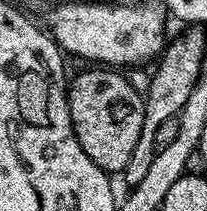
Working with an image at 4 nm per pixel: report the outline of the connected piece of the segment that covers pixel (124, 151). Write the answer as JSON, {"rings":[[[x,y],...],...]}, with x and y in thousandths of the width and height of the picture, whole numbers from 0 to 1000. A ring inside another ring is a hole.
{"rings":[[[420,322],[367,370],[338,374],[324,412],[324,488],[343,536],[343,602],[362,616],[372,664],[449,758],[498,806],[589,815],[662,701],[662,664],[691,621],[696,469],[633,412],[609,346],[556,322]]]}

